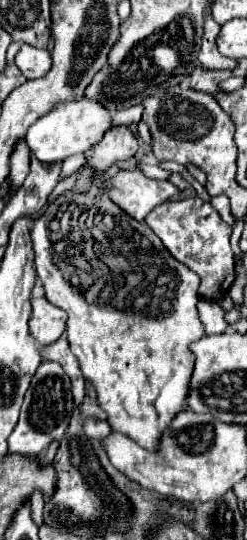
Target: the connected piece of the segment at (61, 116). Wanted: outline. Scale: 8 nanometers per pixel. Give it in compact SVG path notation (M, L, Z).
M81 98L77 102L63 102L43 118L39 118L27 132L25 142L29 150L37 156L41 162L61 162L71 154L87 152L93 144L97 144L103 134L111 128L111 114L105 106L99 106L99 102L91 102L87 98Z

